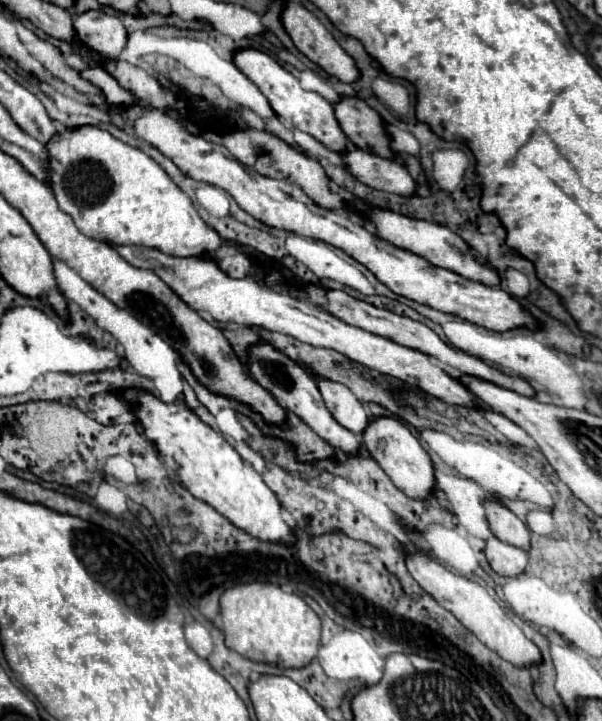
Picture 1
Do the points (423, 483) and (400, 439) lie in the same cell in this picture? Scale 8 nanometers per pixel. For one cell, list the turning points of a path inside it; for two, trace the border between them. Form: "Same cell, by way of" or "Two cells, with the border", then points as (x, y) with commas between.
Same cell, by way of (423, 481)

